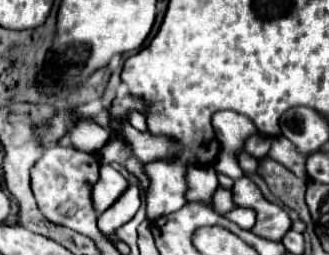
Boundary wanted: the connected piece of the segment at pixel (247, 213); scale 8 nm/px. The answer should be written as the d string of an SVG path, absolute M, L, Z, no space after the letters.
M237 207L231 213L227 213L225 217L229 217L233 223L237 223L241 229L251 229L255 223L255 211L249 207Z

